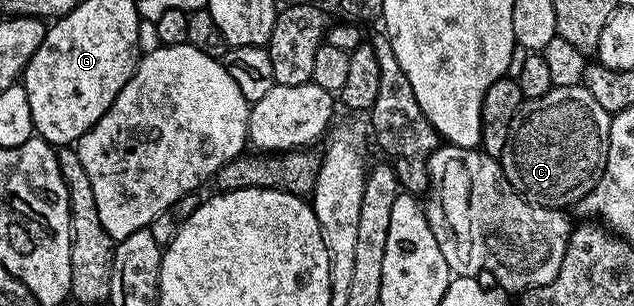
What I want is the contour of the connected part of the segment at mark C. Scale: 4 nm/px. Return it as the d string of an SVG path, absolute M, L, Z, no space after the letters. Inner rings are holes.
M584 84L571 87L554 87L542 97L522 100L507 135L507 147L500 155L500 163L516 193L533 205L545 205L549 209L576 206L586 197L603 175L609 150L609 122L611 115L599 107Z

